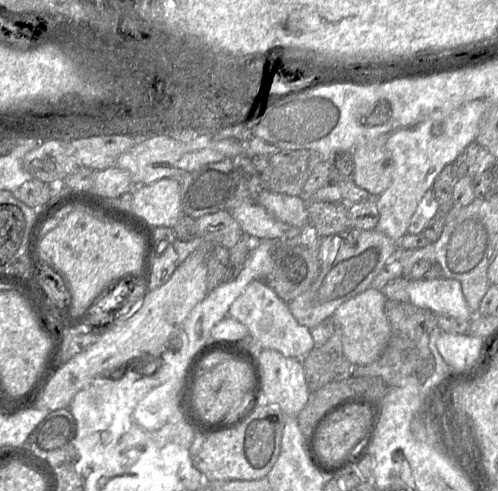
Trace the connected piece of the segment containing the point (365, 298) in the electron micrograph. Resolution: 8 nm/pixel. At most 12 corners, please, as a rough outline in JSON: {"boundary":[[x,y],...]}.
{"boundary":[[376,287],[333,314],[345,359],[376,361],[391,326],[387,298]]}

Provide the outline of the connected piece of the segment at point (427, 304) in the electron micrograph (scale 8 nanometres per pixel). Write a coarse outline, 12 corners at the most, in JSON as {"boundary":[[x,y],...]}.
{"boundary":[[410,279],[410,303],[470,322],[455,279]]}

